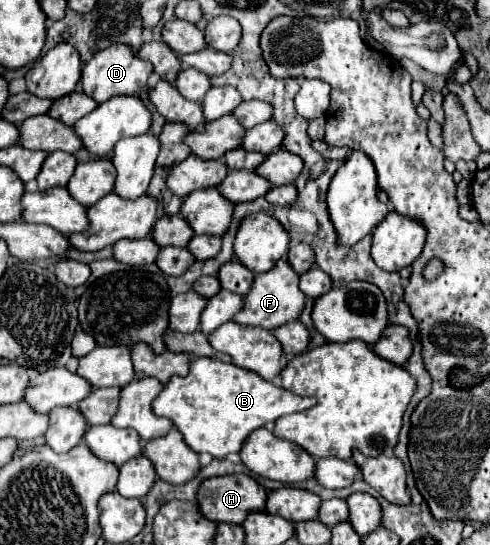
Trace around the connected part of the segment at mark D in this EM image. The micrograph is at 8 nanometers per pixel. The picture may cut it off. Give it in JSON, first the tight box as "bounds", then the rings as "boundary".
{"bounds":[83,42,153,104],"boundary":[[[123,42],[113,44],[101,52],[97,52],[85,66],[83,66],[83,92],[95,98],[99,104],[109,100],[115,94],[137,94],[145,84],[149,74],[153,72],[153,66],[149,62],[137,58],[135,50],[131,46],[125,46]]]}

